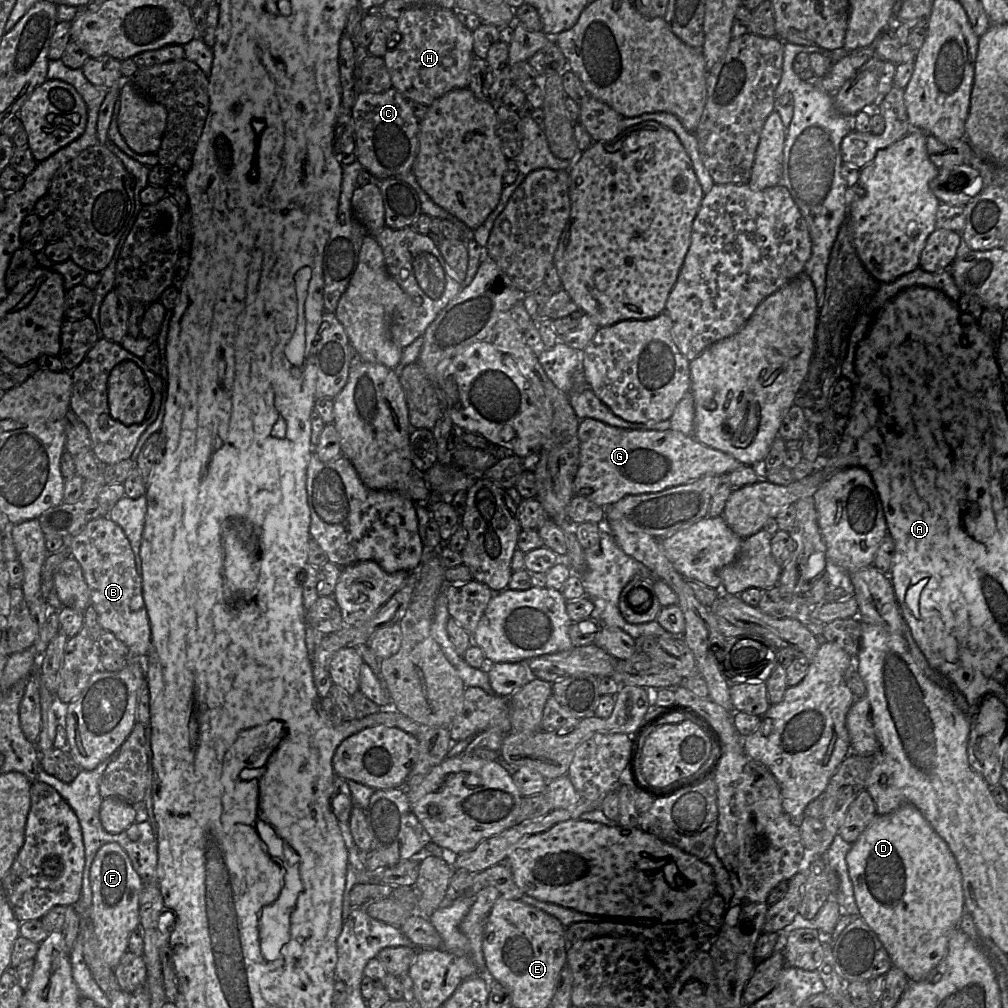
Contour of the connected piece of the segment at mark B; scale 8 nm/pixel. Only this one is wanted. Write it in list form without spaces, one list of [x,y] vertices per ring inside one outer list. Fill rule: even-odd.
[[[108,516],[88,522],[79,532],[66,539],[71,555],[80,564],[90,591],[90,602],[94,607],[103,630],[113,633],[130,650],[133,656],[145,658],[151,650],[151,628],[144,603],[142,578],[135,566],[134,553],[123,529]]]

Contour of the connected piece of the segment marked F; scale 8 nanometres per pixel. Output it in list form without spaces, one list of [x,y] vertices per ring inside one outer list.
[[[108,842],[97,851],[90,868],[92,889],[91,919],[101,959],[115,968],[128,950],[131,933],[140,924],[139,900],[144,883],[134,870],[126,851],[116,842]]]

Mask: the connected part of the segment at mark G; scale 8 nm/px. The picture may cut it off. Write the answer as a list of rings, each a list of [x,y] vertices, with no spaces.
[[[586,418],[579,422],[579,466],[574,495],[605,508],[626,495],[661,492],[704,476],[727,475],[742,465],[733,456],[673,429],[628,430]]]

